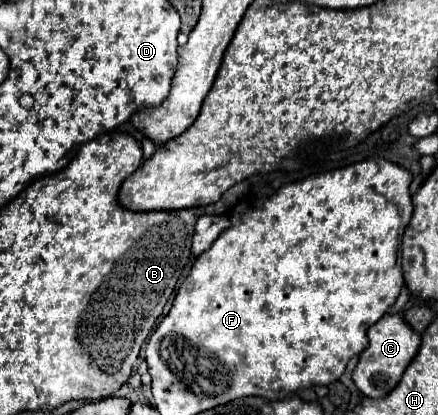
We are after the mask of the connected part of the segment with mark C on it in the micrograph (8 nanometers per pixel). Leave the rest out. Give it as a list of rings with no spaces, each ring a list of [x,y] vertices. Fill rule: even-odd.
[[[402,312],[398,314],[386,314],[376,324],[368,328],[368,348],[360,354],[360,360],[352,372],[352,380],[358,386],[362,394],[368,398],[382,398],[388,392],[394,390],[394,386],[400,382],[406,366],[412,362],[420,348],[420,334],[414,332],[410,326],[406,326],[406,320]]]

